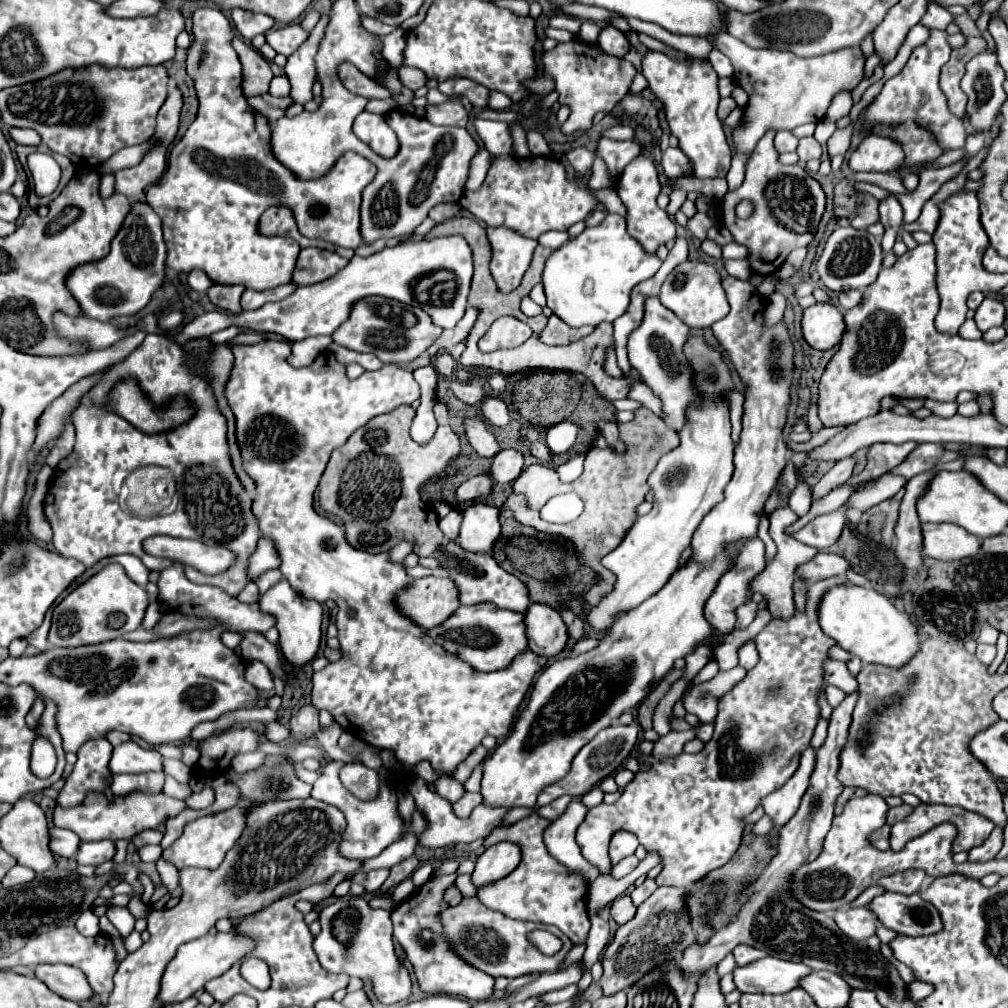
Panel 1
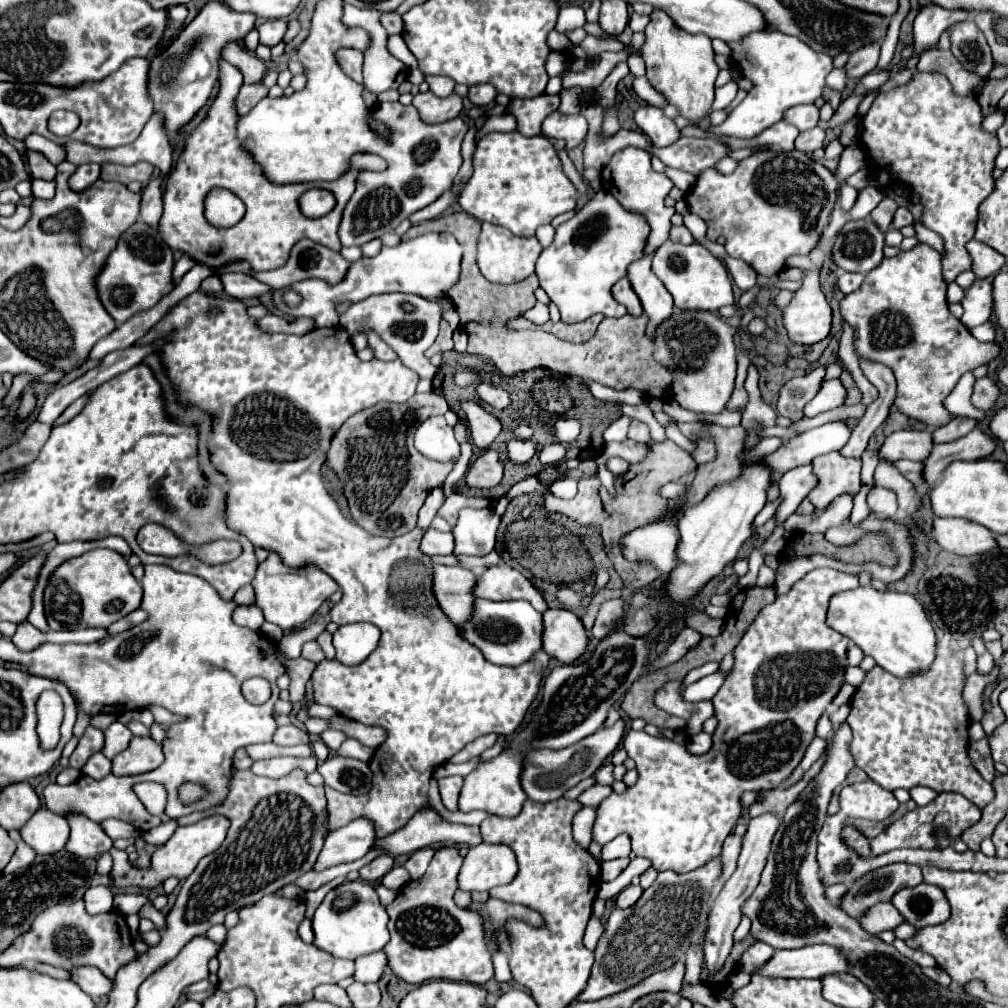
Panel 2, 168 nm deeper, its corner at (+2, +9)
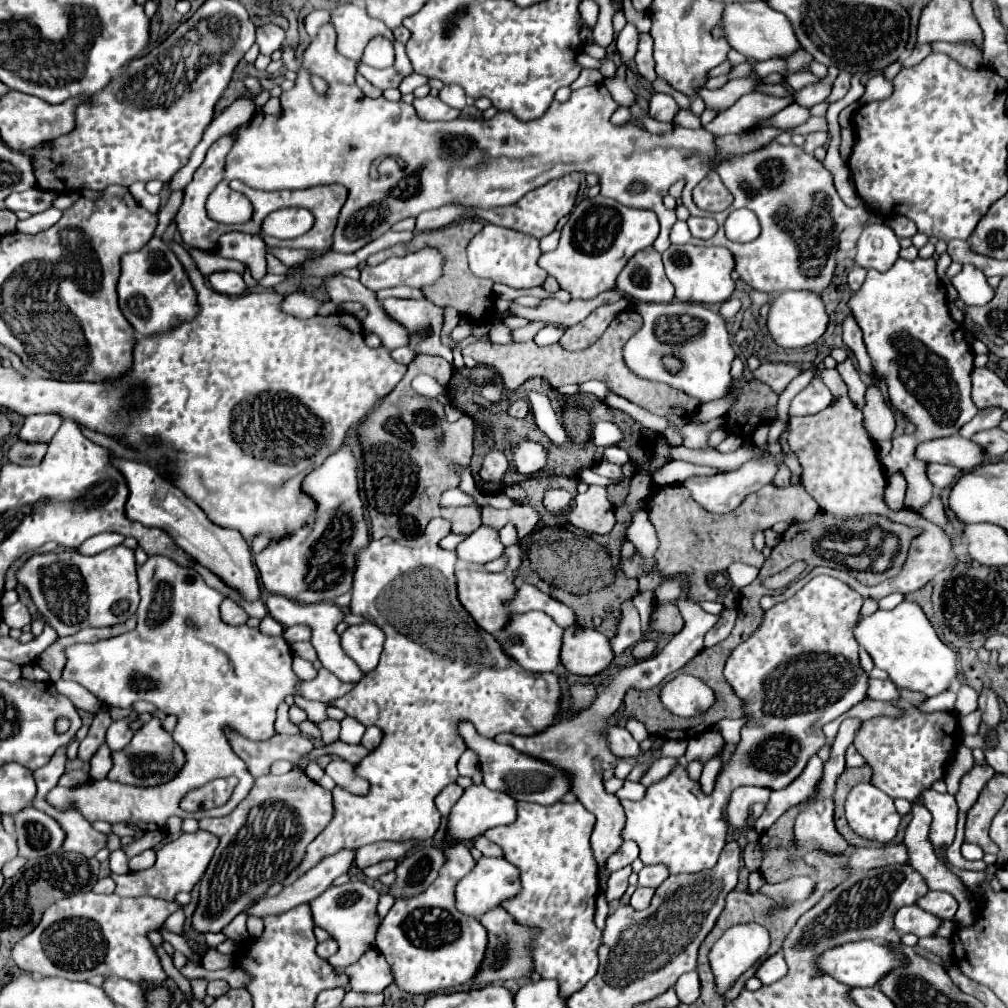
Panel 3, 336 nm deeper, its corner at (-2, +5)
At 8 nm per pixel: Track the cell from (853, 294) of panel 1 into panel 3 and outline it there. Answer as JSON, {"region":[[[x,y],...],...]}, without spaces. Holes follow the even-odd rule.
{"region":[[[853,267],[851,273],[849,273],[849,287],[851,287],[853,291],[859,291],[859,287],[861,287],[863,281],[865,281],[865,275],[867,275],[865,269],[861,269],[861,267]]]}

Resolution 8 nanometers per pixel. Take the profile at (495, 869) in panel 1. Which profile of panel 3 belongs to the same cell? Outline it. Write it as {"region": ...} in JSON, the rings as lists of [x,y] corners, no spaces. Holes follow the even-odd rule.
{"region":[[[481,857],[475,865],[475,869],[463,877],[457,883],[457,909],[469,917],[481,919],[485,911],[493,907],[501,907],[507,897],[515,897],[517,891],[521,891],[521,881],[519,881],[519,869],[513,867],[507,859],[497,859],[497,857]]]}

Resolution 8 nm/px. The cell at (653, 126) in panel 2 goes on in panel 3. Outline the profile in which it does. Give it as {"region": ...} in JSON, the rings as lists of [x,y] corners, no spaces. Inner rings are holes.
{"region":[[[653,93],[651,101],[649,101],[649,115],[653,119],[659,119],[659,121],[665,121],[669,123],[673,119],[673,115],[677,113],[677,103],[671,95],[665,95],[665,93]]]}

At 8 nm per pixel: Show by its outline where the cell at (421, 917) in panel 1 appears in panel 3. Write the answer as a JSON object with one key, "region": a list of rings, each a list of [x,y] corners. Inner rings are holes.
{"region":[[[465,843],[451,845],[445,849],[445,853],[447,853],[445,869],[439,871],[439,877],[429,885],[429,889],[409,899],[397,899],[377,929],[375,945],[381,949],[381,953],[387,957],[387,961],[393,967],[395,985],[407,993],[435,993],[449,987],[467,985],[477,975],[485,955],[485,945],[487,945],[485,927],[477,919],[459,913],[455,907],[455,885],[473,869],[475,859],[471,857],[469,847]]]}

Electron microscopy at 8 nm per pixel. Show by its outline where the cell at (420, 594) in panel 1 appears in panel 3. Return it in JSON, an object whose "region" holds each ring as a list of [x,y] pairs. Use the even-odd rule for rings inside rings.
{"region":[[[461,569],[461,571],[457,571],[457,589],[459,589],[459,601],[463,603],[463,607],[471,613],[475,623],[481,629],[485,629],[487,633],[499,633],[509,623],[511,613],[507,611],[507,603],[517,593],[517,585],[515,585],[513,575]]]}

